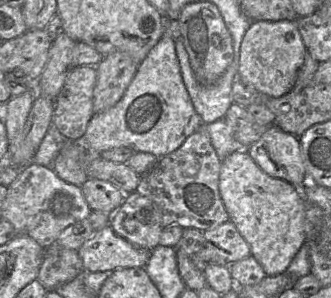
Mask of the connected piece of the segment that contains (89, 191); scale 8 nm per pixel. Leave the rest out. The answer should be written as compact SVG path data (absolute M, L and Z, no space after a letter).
M88 179L81 188L92 211L114 213L126 198L126 194L109 181Z

